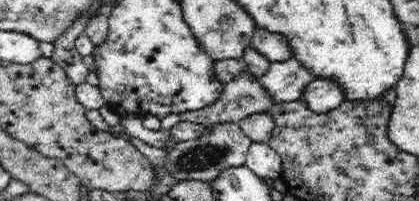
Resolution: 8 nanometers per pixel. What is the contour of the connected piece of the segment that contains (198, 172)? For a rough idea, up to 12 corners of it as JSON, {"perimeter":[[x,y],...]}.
{"perimeter":[[210,123],[178,142],[166,168],[178,181],[212,182],[245,163],[252,140],[237,123]]}

